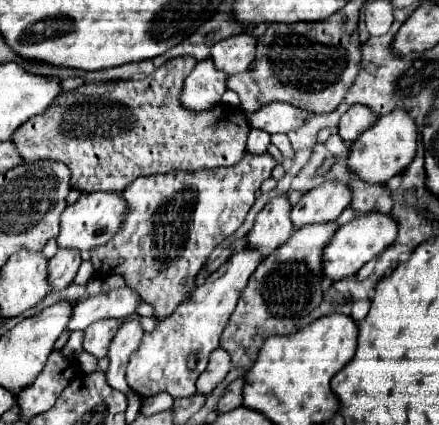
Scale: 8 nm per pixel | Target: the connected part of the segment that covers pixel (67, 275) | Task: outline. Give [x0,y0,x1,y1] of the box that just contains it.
[47,249,81,291]

